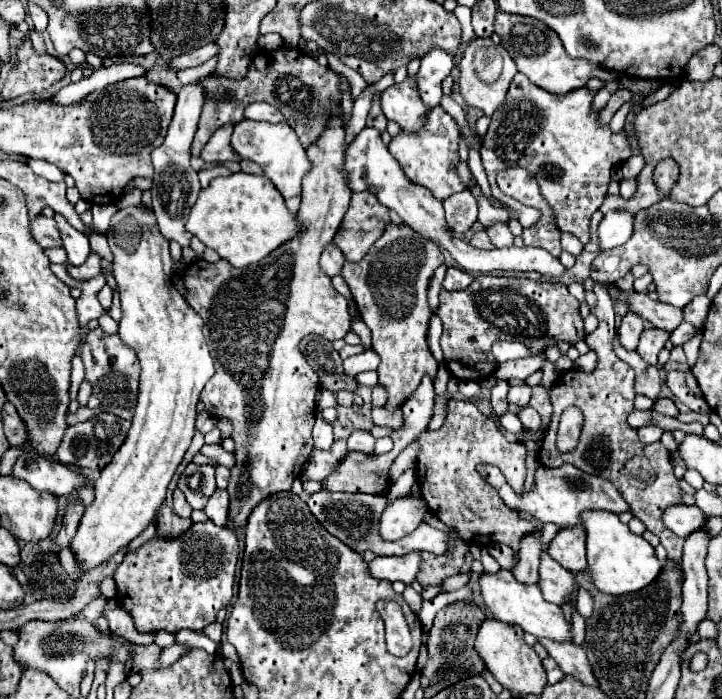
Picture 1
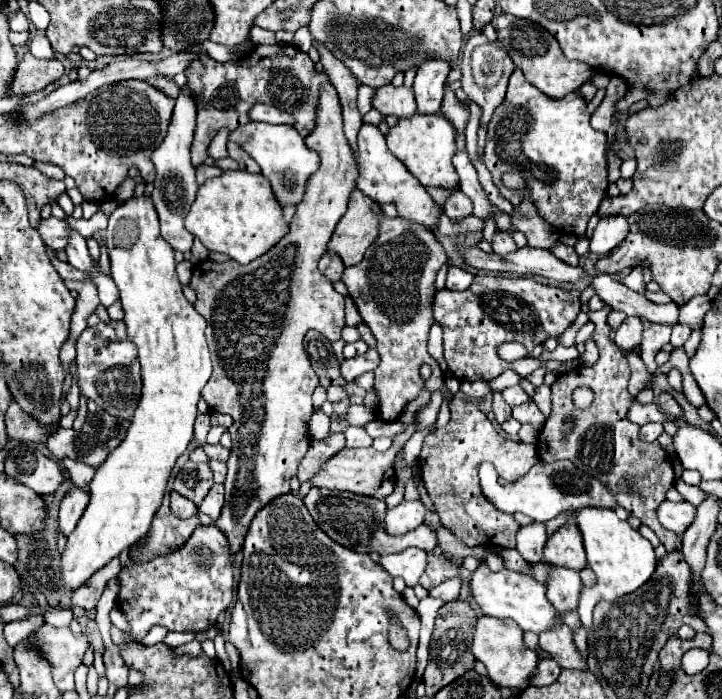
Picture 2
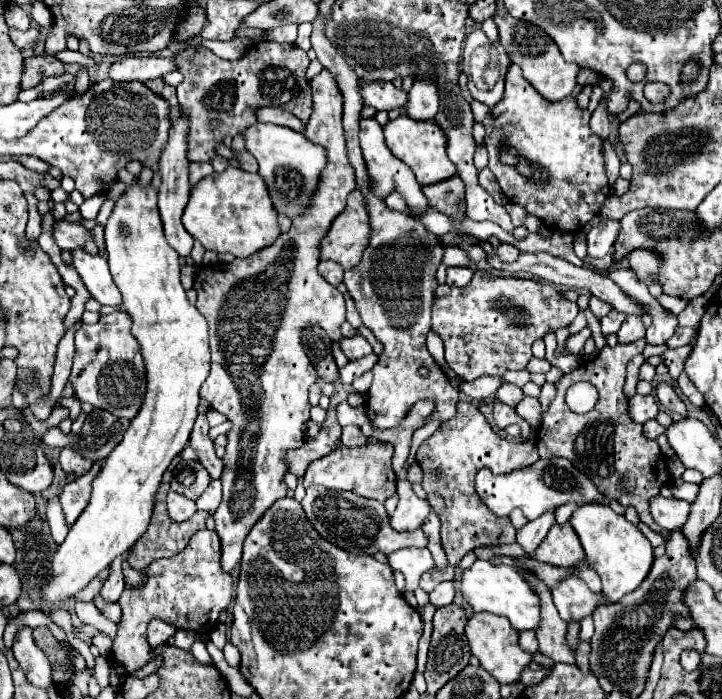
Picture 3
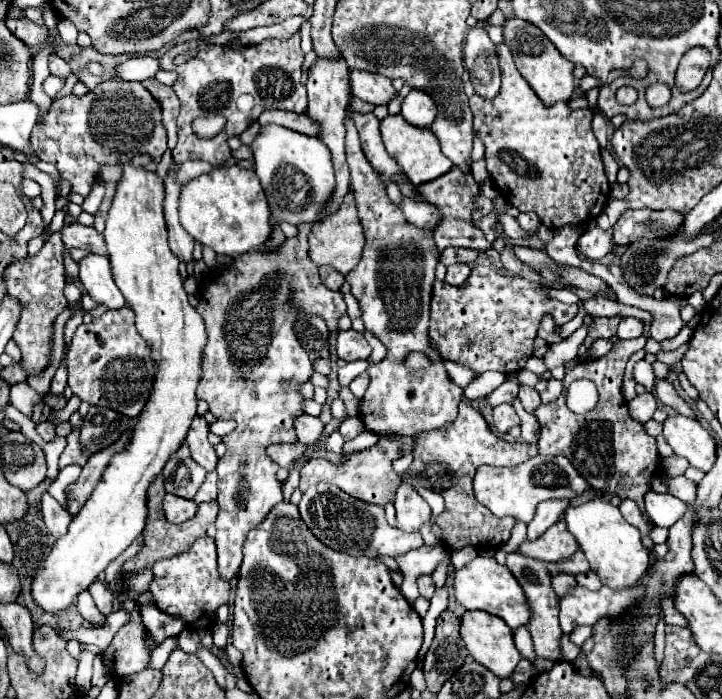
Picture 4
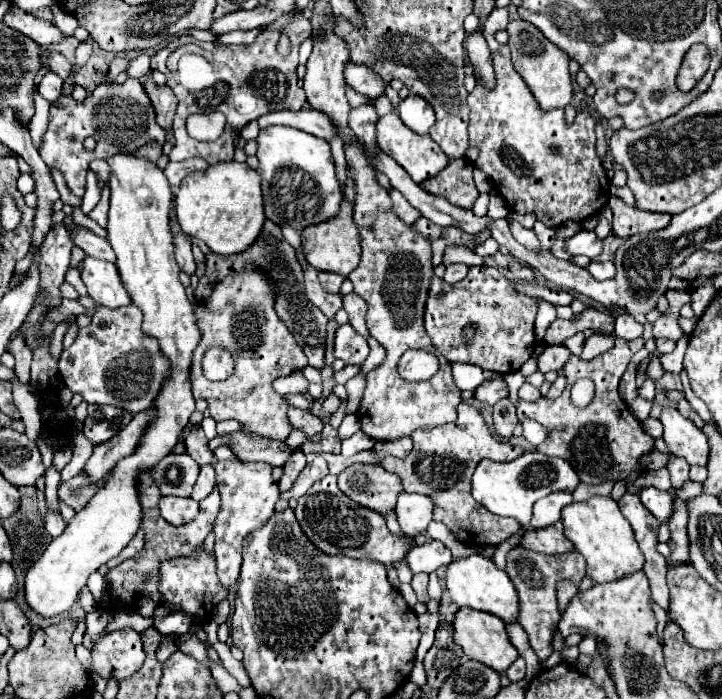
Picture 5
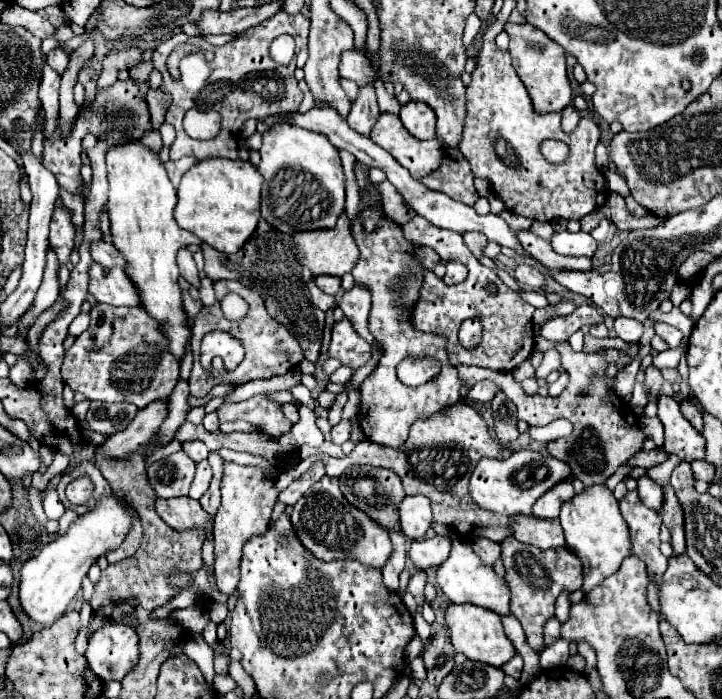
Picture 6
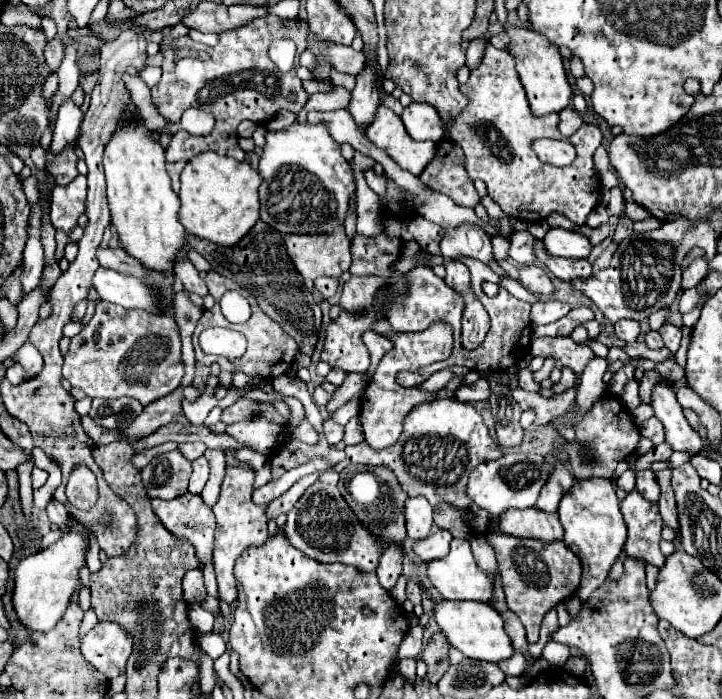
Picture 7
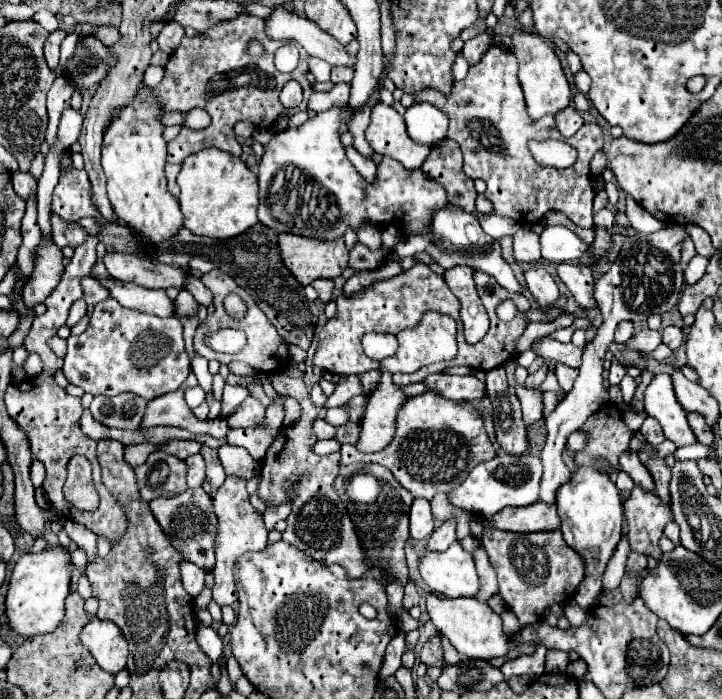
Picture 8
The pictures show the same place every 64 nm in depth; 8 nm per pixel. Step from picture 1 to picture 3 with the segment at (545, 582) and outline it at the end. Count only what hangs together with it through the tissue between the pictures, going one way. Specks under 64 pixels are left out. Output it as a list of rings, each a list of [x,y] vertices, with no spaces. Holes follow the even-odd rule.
[[[570,576],[556,588],[552,588],[552,598],[560,618],[566,624],[580,622],[586,616],[592,616],[596,608],[610,604],[610,600],[606,600],[604,594],[592,592],[578,576]]]

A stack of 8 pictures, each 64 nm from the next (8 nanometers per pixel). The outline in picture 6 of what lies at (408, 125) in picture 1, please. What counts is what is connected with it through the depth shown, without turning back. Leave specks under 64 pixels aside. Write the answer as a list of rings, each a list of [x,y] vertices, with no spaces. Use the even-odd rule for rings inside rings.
[[[354,48],[340,56],[340,76],[354,80],[358,86],[374,82],[374,72],[368,64],[368,58]]]

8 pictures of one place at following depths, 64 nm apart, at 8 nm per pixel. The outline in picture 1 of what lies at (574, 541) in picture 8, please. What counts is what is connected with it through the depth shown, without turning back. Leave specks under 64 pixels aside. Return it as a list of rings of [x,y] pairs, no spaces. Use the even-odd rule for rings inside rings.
[[[588,510],[588,512],[582,512],[580,516],[582,516],[582,526],[586,530],[588,570],[592,574],[592,580],[598,592],[612,594],[612,596],[636,592],[658,576],[658,572],[662,570],[662,564],[656,558],[650,542],[630,532],[630,528],[622,524],[614,512]],[[580,590],[578,598],[576,598],[576,610],[582,614],[584,620],[588,620],[592,616],[592,608],[594,608],[592,594],[588,590]]]

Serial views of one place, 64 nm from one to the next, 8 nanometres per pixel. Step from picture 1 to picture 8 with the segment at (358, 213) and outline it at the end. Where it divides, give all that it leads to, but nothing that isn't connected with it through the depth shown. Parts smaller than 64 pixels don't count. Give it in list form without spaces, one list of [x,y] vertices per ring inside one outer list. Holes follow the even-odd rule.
[[[278,234],[278,246],[284,266],[292,270],[302,286],[318,278],[336,278],[348,266],[348,250],[342,238],[322,242],[296,234]]]

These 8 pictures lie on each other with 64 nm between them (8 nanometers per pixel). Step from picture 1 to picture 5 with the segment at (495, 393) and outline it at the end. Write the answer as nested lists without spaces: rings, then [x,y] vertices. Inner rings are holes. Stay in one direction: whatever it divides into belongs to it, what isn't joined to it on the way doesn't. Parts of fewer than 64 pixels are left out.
[[[510,398],[498,400],[494,404],[494,430],[496,430],[496,434],[502,438],[512,438],[516,422],[518,422],[516,408],[510,402]]]

